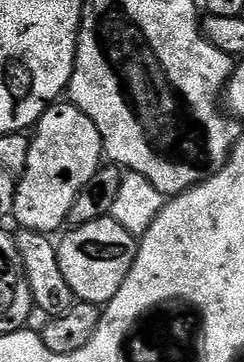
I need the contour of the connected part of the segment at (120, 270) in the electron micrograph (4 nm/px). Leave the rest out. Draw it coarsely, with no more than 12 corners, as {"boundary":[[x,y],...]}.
{"boundary":[[111,215],[69,228],[58,259],[73,298],[107,306],[138,259]]}

